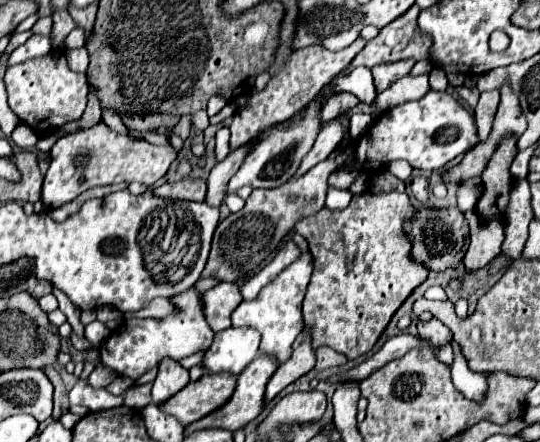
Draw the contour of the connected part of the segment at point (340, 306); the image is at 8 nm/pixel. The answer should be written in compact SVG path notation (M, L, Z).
M363 193L353 195L349 207L333 211L323 207L319 213L297 221L297 233L309 243L309 251L315 259L315 269L307 295L303 301L303 321L311 327L313 349L329 345L335 351L357 359L371 351L385 327L389 325L395 311L403 301L427 279L429 271L409 257L409 239L403 235L403 221L413 215L413 205L406 193Z

